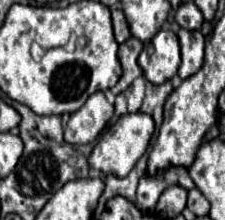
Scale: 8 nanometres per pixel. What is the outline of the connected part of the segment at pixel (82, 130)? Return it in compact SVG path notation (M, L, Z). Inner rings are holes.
M102 91L88 97L88 101L72 113L66 129L64 129L64 141L70 145L84 145L92 143L100 131L108 125L110 117L114 115L114 105L106 99Z

